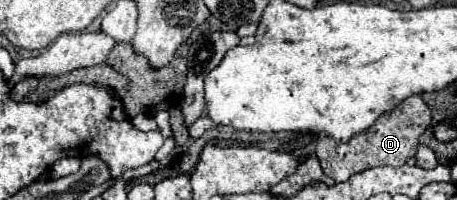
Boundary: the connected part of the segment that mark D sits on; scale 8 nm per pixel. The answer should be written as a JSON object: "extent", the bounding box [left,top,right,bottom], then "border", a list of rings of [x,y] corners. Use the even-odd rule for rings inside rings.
{"extent":[317,96,431,182],"border":[[[411,96],[395,112],[379,116],[379,120],[359,136],[351,138],[347,144],[335,144],[329,136],[321,136],[317,142],[317,158],[321,162],[323,172],[333,178],[335,182],[345,182],[349,176],[359,174],[367,168],[375,166],[401,166],[411,156],[417,154],[419,148],[419,136],[427,130],[431,124],[431,110],[423,102],[421,96]]]}

